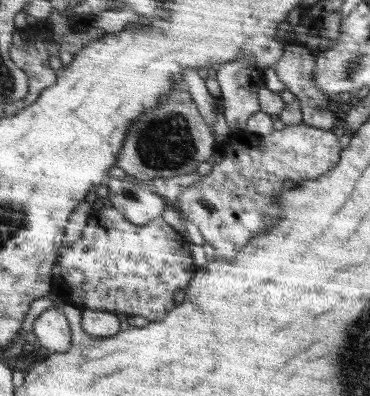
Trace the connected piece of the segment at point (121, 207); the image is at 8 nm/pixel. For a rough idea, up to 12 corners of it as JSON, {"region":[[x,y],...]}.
{"region":[[111,177],[108,197],[137,226],[161,217],[163,197],[145,182]]}

